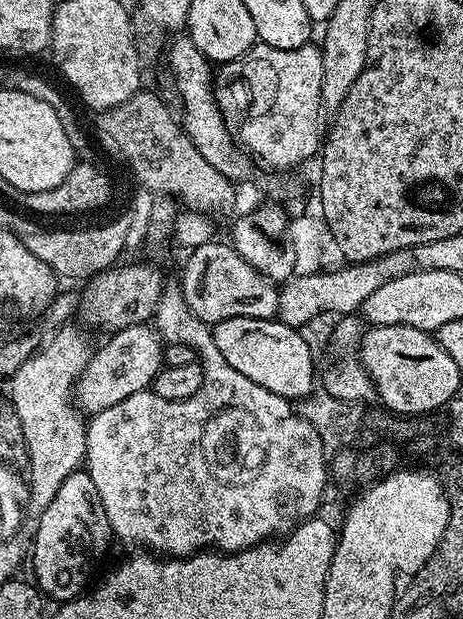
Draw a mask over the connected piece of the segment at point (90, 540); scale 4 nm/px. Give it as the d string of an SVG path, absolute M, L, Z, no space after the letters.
M85 471L74 473L61 483L33 535L33 579L39 591L57 603L80 596L88 588L89 576L108 551L111 541L111 524L92 477Z

